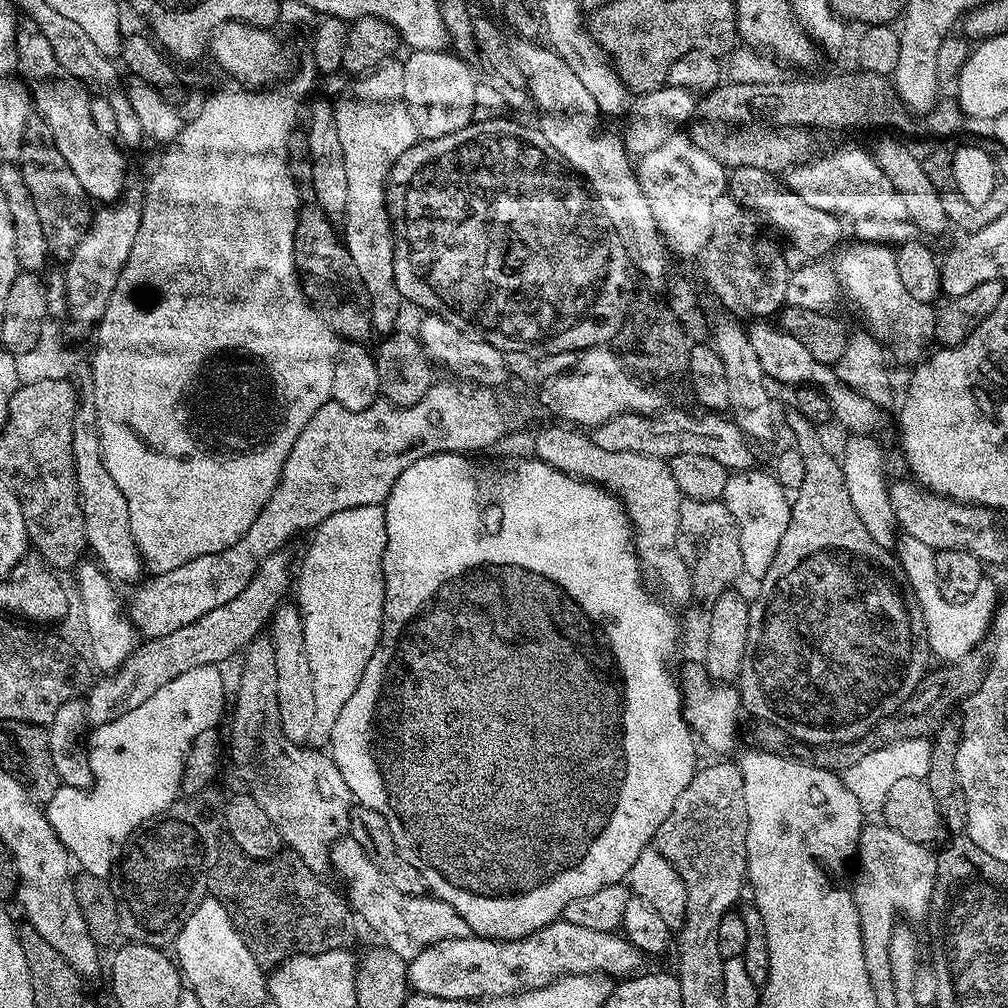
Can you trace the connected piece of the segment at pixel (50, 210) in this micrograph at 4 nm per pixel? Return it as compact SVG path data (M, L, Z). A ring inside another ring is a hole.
M36 140L25 143L18 157L18 167L26 182L26 190L30 190L30 198L34 198L34 206L38 209L38 222L42 222L42 231L46 234L48 251L53 257L67 258L82 242L94 215L93 205L86 190L82 190L82 182L74 175L74 170L66 166L66 158L58 154L51 142Z

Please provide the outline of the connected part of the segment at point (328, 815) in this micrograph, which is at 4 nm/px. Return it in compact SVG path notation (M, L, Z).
M261 634L248 645L244 656L244 669L240 672L240 685L236 688L236 709L230 717L236 722L235 758L243 776L267 809L268 815L275 817L279 825L280 839L287 847L300 856L306 866L317 874L324 874L330 868L330 853L335 841L349 831L354 815L354 797L346 778L338 770L327 751L296 744L284 736L282 722L278 714L278 666L274 658L274 646L267 635Z

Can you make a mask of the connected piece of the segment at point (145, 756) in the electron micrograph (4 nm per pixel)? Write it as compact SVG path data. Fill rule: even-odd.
M214 664L186 670L186 674L178 674L174 682L166 682L162 690L146 698L146 702L134 706L134 710L105 724L95 725L87 733L86 743L92 771L91 788L85 791L82 788L61 786L46 807L52 828L66 846L73 861L83 871L95 876L111 877L117 867L120 853L124 851L124 846L132 837L132 833L147 820L153 820L155 816L162 814L162 810L177 803L182 792L180 779L184 773L184 759L188 756L194 738L210 730L213 721L219 720L226 712L224 676L220 671L221 669Z

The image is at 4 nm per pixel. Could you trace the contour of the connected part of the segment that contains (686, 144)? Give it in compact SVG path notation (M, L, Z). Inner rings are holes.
M677 134L666 138L662 146L650 150L650 154L639 157L635 165L638 182L641 184L642 194L650 202L654 218L660 229L660 235L668 243L669 249L680 256L692 256L704 251L704 244L710 238L712 229L712 215L714 214L714 202L718 202L720 196L725 195L728 187L729 173L718 162L718 158L710 158L706 150L694 146L694 142L687 134Z

